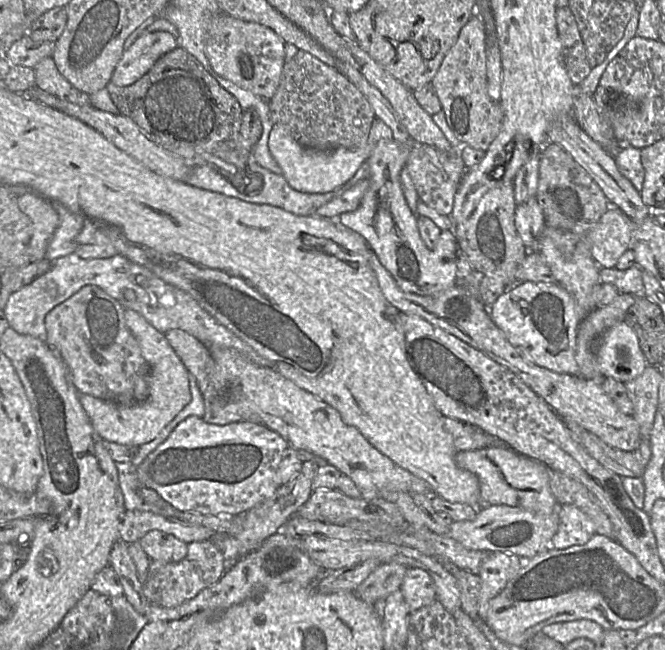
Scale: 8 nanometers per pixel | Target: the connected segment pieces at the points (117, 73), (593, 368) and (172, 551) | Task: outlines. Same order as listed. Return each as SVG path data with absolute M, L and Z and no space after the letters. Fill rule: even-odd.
M167 31L141 34L124 51L111 77L113 84L129 86L144 76L166 53L178 47L177 38Z
M619 293L610 304L596 307L583 318L578 327L575 349L579 377L600 380L595 356L597 348L606 330L624 321L624 316L636 297L633 294Z
M150 531L138 542L153 561L179 562L187 555L188 544L161 531Z

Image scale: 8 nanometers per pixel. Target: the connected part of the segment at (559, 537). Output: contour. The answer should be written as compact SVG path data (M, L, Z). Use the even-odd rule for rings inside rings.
M559 505L558 516L559 525L550 543L554 549L583 545L595 534L591 520L574 505Z

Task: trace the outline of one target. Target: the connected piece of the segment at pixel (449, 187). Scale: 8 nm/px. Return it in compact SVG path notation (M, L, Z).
M415 144L405 164L405 170L411 179L420 200L440 215L450 216L454 197L467 168L458 149L444 152L432 146Z

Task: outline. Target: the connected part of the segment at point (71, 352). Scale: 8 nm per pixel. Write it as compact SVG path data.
M82 287L46 315L44 341L66 363L79 393L131 406L149 396L149 366L126 324L125 310L101 288Z

